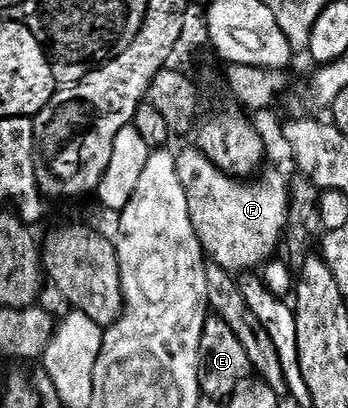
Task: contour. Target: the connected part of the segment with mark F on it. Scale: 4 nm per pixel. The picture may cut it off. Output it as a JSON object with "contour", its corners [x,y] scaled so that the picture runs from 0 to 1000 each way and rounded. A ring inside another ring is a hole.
{"contour":[[[552,355],[506,380],[506,412],[511,444],[534,468],[534,502],[546,512],[546,542],[557,551],[557,571],[580,600],[589,627],[606,642],[670,669],[713,669],[727,659],[756,657],[759,647],[796,623],[793,603],[799,608],[807,603],[825,551],[830,441],[816,429],[810,434],[793,419],[761,417],[721,444],[670,439],[667,431],[629,419],[575,368]]]}

